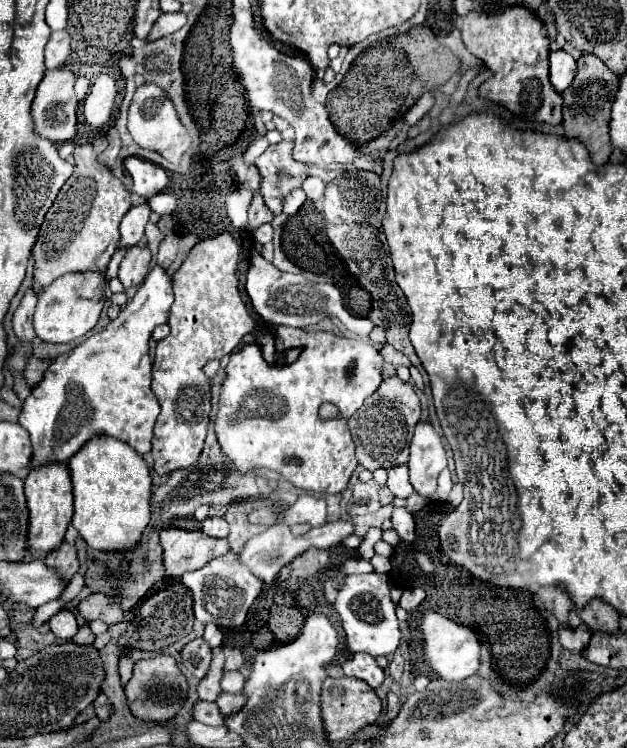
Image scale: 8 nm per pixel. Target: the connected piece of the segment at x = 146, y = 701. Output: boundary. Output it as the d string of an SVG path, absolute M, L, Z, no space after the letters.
M165 654L147 658L147 660L139 660L133 668L131 680L125 684L125 696L127 696L127 706L129 706L131 714L145 722L171 720L179 712L183 702L187 700L187 692L189 692L189 684L185 680L185 676L181 674L181 670L177 668L177 662Z

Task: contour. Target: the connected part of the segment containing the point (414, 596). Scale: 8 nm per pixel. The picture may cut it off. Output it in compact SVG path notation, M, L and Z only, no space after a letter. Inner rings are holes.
M411 588L411 590L405 590L403 596L401 596L401 602L399 606L405 608L409 614L413 614L417 610L417 606L423 602L425 598L425 592L421 588Z

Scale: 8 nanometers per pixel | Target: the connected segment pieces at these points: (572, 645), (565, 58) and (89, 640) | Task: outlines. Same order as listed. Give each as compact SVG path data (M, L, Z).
M581 624L581 626L577 626L577 628L567 628L567 626L563 626L563 628L559 630L559 640L561 640L563 648L567 648L567 650L581 652L581 650L589 644L589 638L591 638L591 630L589 630L585 624Z
M555 50L551 52L549 60L551 60L551 84L555 86L557 92L563 92L567 86L571 86L577 74L575 58L565 50Z
M83 624L83 626L79 628L79 632L75 634L75 638L73 638L75 644L93 644L93 640L95 640L95 634L91 632L89 624Z

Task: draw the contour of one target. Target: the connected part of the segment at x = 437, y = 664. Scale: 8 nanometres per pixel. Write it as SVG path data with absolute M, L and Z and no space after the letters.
M429 612L421 618L419 624L423 636L425 636L425 658L429 660L429 666L443 678L451 682L465 680L473 676L479 670L479 652L481 652L481 642L475 634L475 630L457 624L453 620L447 620L441 614Z

